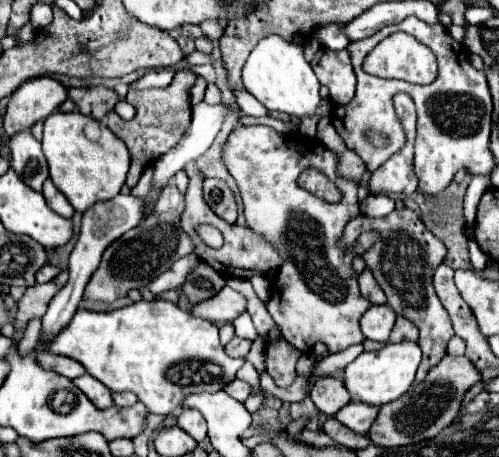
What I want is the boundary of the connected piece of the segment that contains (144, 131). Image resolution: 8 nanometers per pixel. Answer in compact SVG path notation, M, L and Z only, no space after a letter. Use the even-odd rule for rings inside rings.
M178 70L174 74L174 80L166 88L154 88L154 90L136 90L130 88L126 100L136 108L134 120L122 120L116 112L110 112L106 116L106 126L118 134L122 140L126 140L126 146L132 152L132 166L128 172L126 184L134 188L142 176L142 172L156 160L156 156L166 154L170 148L178 144L186 128L192 120L192 104L190 104L190 90L196 82L196 74L192 70Z

